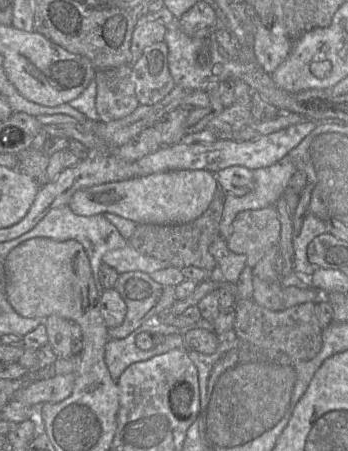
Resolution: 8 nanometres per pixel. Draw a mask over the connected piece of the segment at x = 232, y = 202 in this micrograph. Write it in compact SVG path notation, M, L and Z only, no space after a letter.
M289 155L275 164L251 170L254 178L254 189L245 196L226 195L220 221L220 237L226 240L231 231L236 215L246 210L263 209L275 205L282 197L290 178L296 172Z

